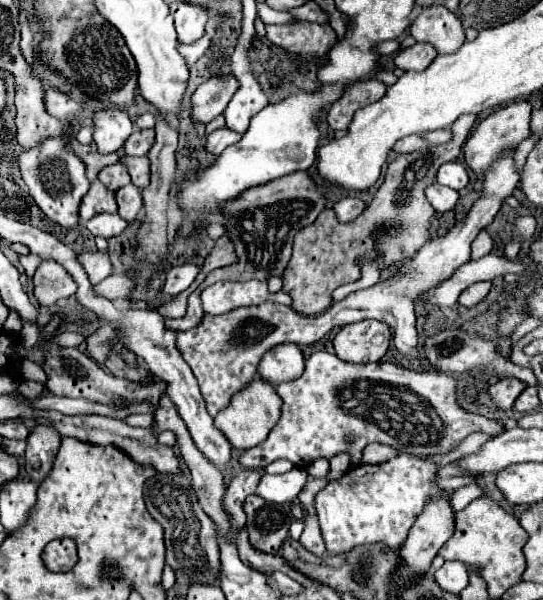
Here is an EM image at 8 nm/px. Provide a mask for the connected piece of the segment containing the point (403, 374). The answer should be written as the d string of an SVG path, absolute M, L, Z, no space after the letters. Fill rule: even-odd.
M324 350L314 352L306 360L306 368L300 378L292 382L282 382L280 386L276 386L276 392L284 402L280 420L262 444L242 452L240 464L248 470L264 470L268 464L280 458L290 460L298 468L306 468L316 458L332 458L340 452L350 454L350 468L354 468L360 464L360 452L370 442L382 442L396 448L398 452L406 452L414 456L434 456L434 454L452 450L470 432L482 430L490 436L496 436L504 430L498 422L478 414L470 414L456 404L456 380L450 374L444 374L444 372L418 374L390 362L348 364L336 358L336 354L330 354ZM348 436L352 436L356 442L346 444L344 440Z

